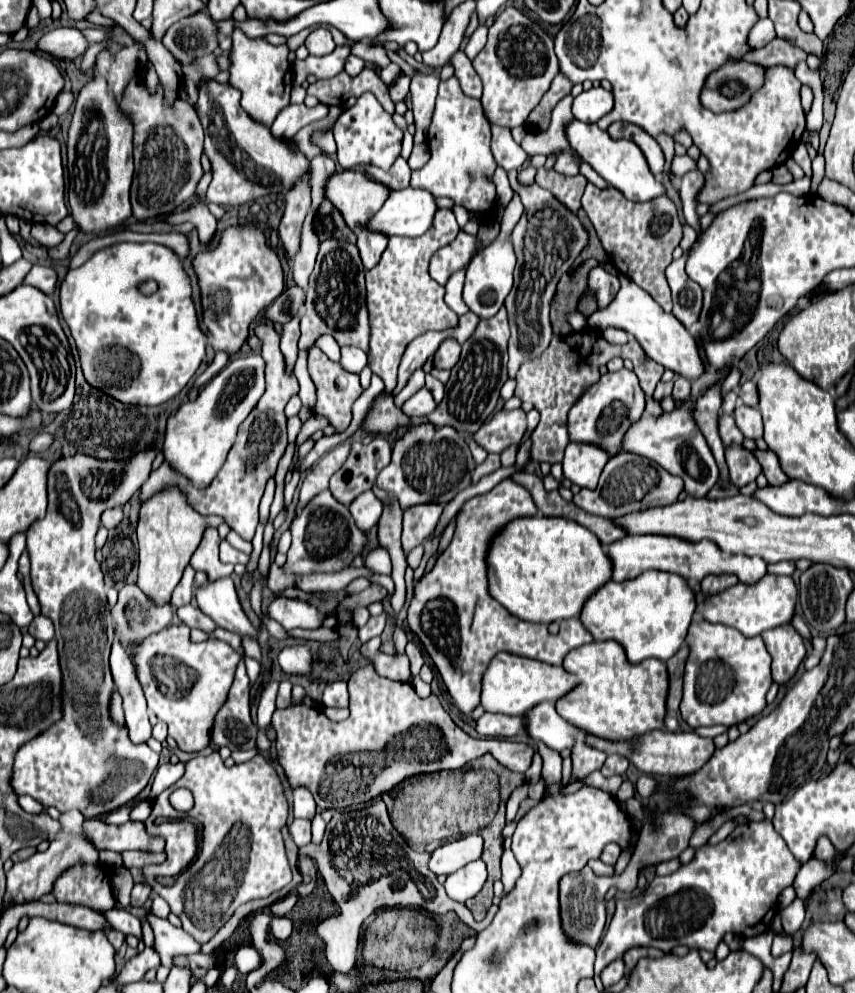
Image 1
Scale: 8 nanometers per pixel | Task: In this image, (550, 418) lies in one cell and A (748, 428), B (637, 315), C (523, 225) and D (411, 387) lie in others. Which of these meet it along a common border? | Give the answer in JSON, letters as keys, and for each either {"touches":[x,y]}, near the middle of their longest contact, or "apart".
{"A":"apart","B":{"touches":[646,352]},"C":{"touches":[534,356]},"D":"apart"}

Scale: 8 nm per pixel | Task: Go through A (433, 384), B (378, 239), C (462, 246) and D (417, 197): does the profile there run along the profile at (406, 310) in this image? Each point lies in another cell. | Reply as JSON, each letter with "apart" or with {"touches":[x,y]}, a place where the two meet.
{"A":"apart","B":{"touches":[381,255]},"C":{"touches":[434,254]},"D":{"touches":[417,236]}}

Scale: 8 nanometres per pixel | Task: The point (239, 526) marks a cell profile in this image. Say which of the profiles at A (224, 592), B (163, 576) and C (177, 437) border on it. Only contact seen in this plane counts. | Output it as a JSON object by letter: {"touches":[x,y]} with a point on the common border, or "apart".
{"A":"apart","B":{"touches":[195,508]},"C":{"touches":[237,429]}}

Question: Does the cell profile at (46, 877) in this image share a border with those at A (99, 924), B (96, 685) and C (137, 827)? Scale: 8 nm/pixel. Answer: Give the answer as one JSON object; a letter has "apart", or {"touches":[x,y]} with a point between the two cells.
{"A":{"touches":[24,902]},"B":{"touches":[75,809]},"C":{"touches":[87,836]}}

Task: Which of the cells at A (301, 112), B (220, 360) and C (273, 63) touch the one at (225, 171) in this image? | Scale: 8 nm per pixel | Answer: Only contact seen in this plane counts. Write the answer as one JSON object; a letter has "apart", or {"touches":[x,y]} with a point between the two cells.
{"A":{"touches":[277,138]},"B":"apart","C":{"touches":[244,108]}}

